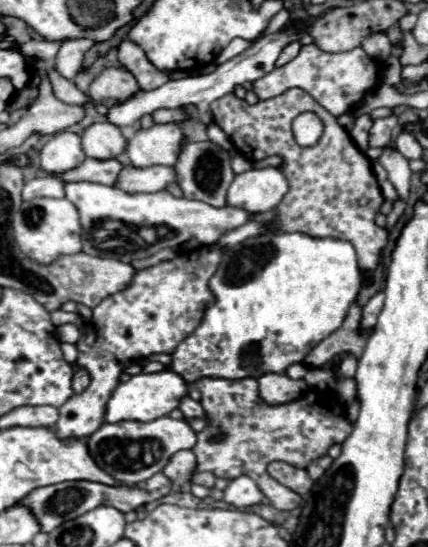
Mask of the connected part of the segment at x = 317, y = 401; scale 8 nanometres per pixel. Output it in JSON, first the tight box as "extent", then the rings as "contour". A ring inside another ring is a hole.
{"extent":[192,377,352,511],"contour":[[[202,377],[196,381],[196,387],[202,393],[200,403],[204,405],[208,419],[206,427],[196,435],[198,441],[192,447],[196,455],[196,471],[210,471],[224,479],[248,475],[256,481],[270,503],[282,511],[296,509],[302,499],[298,493],[290,491],[268,475],[268,463],[284,461],[304,469],[310,461],[324,457],[332,445],[344,443],[352,431],[352,423],[346,417],[344,407],[336,403],[338,411],[334,411],[332,405],[326,403],[316,391],[308,391],[304,397],[284,405],[268,405],[260,399],[258,383],[252,377],[244,377],[244,381]],[[218,433],[222,433],[224,439],[212,441],[212,437]]]}

